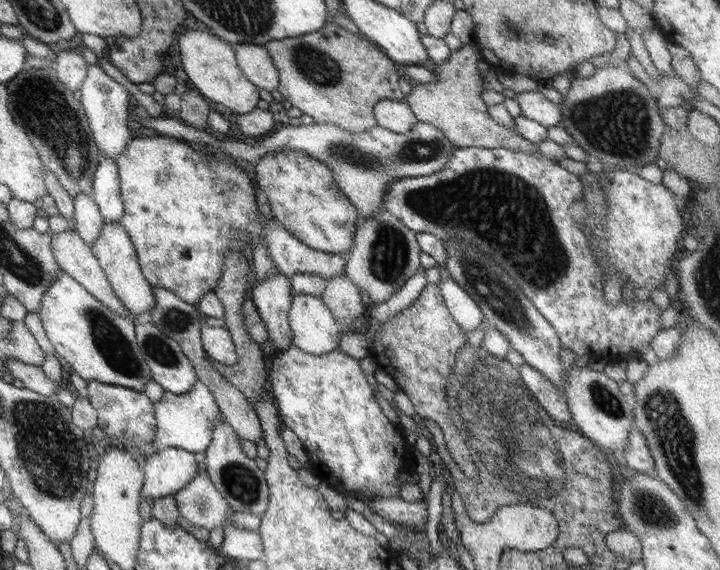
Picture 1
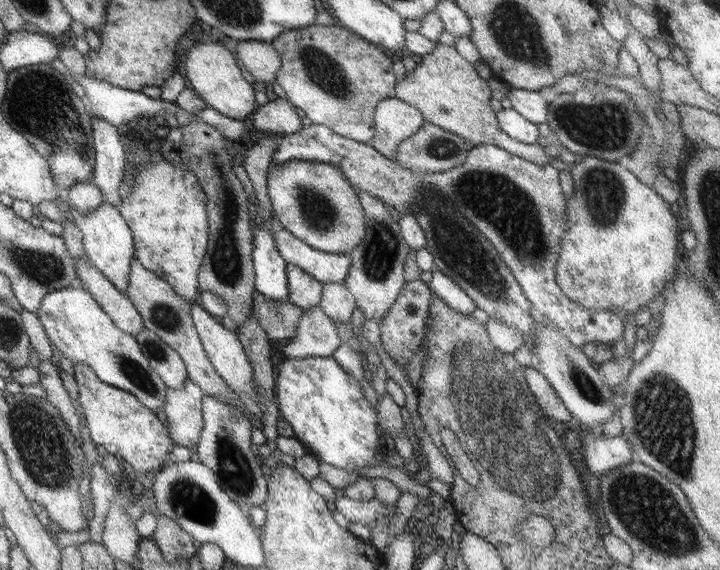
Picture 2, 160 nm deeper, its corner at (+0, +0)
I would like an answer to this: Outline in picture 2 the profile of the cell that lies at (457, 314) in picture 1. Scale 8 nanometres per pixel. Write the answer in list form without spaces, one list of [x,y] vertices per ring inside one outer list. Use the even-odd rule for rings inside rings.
[[[434,268],[430,273],[431,278],[427,284],[430,292],[441,298],[449,308],[461,314],[469,315],[473,312],[476,308],[474,302],[453,283],[453,279],[437,268]]]

